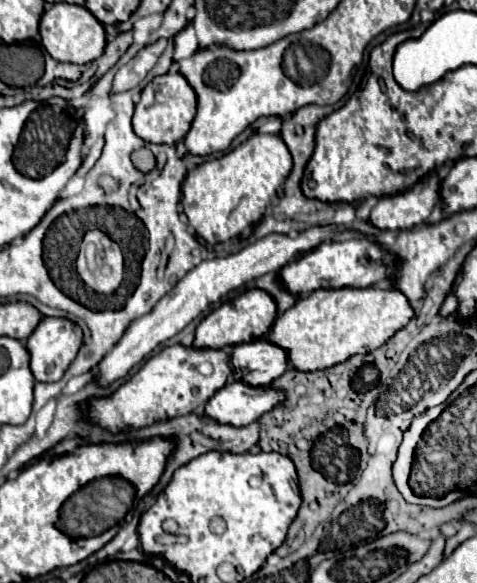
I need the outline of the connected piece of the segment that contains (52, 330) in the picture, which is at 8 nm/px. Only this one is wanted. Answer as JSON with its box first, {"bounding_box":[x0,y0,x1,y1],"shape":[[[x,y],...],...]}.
{"bounding_box":[27,317,83,383],"shape":[[[43,317],[37,329],[27,339],[27,351],[29,351],[29,369],[35,375],[37,381],[53,383],[63,377],[71,361],[77,357],[77,351],[81,347],[83,333],[79,325],[75,325],[69,319],[57,319],[57,317]]]}

